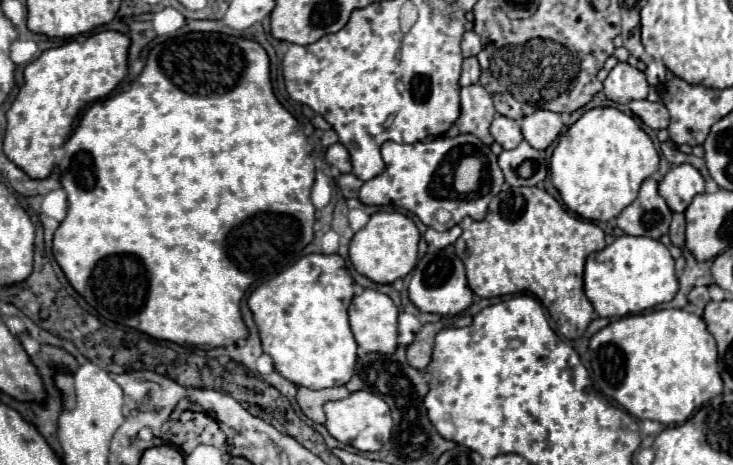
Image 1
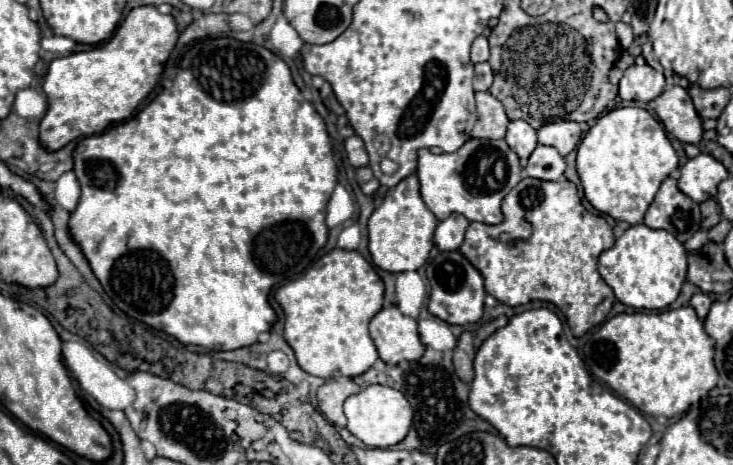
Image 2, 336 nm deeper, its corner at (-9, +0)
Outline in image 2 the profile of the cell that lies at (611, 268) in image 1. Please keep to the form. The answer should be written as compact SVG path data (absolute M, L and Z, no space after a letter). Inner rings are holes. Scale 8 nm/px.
M644 224L630 226L610 250L598 258L598 272L614 290L614 296L636 310L664 310L680 294L686 280L688 254L684 246L666 230L650 230Z

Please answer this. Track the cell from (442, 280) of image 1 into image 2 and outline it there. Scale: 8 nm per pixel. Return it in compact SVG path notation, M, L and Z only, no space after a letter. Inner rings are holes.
M440 252L426 266L426 276L430 282L428 310L432 316L448 324L472 324L482 318L484 310L484 280L482 274L460 254L460 252Z

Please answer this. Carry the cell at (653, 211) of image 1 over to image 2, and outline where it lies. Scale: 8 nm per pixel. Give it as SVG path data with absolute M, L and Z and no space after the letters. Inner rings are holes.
M666 178L644 216L644 224L652 230L668 230L686 242L700 228L700 208L678 190L674 178Z

